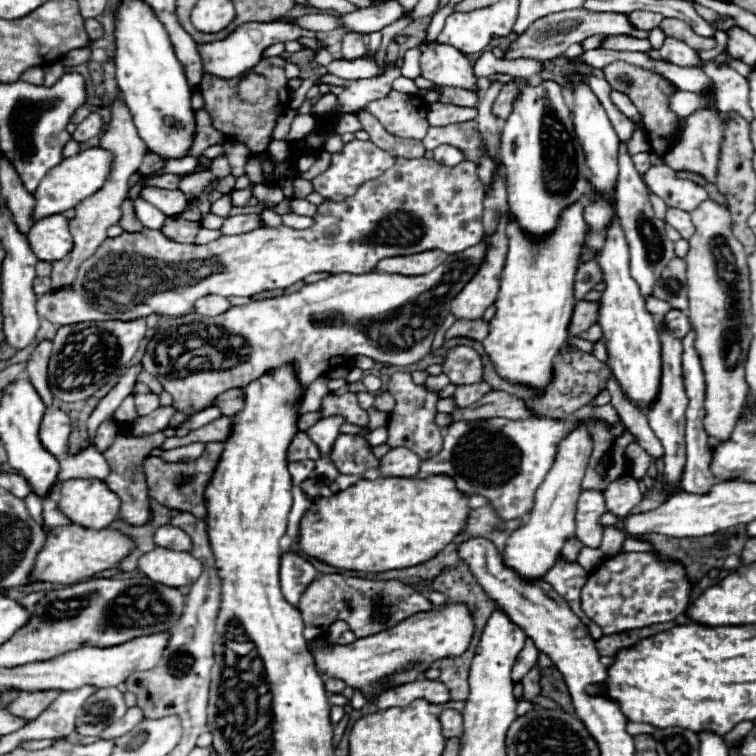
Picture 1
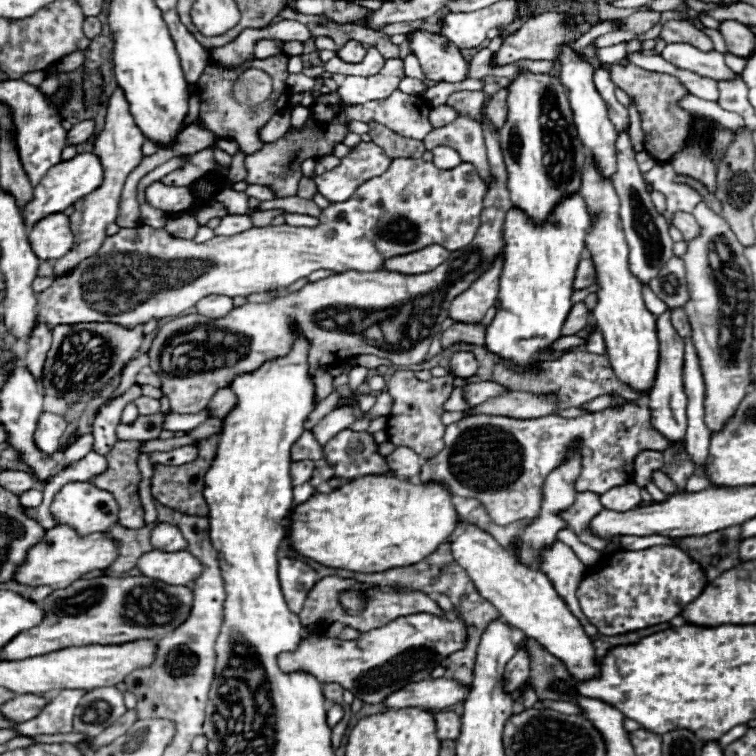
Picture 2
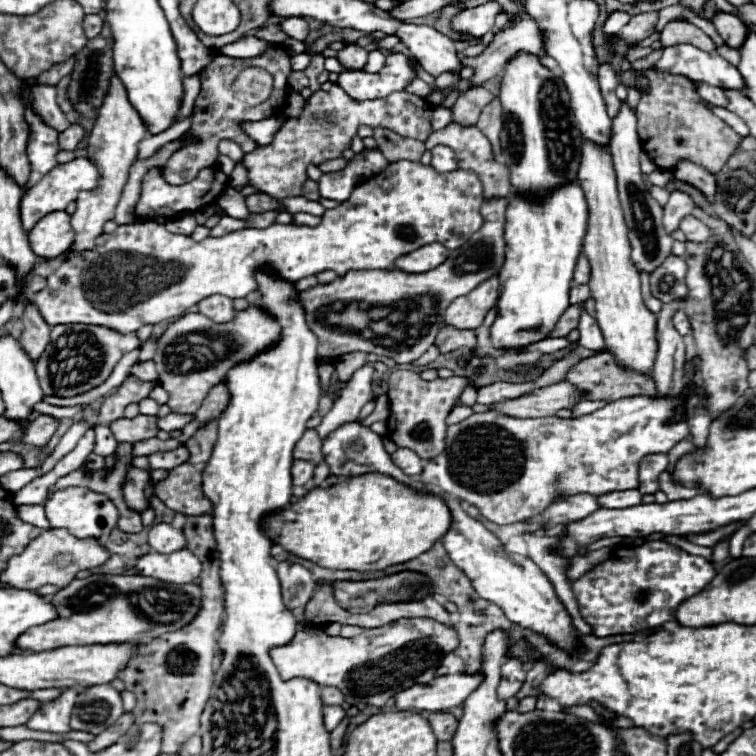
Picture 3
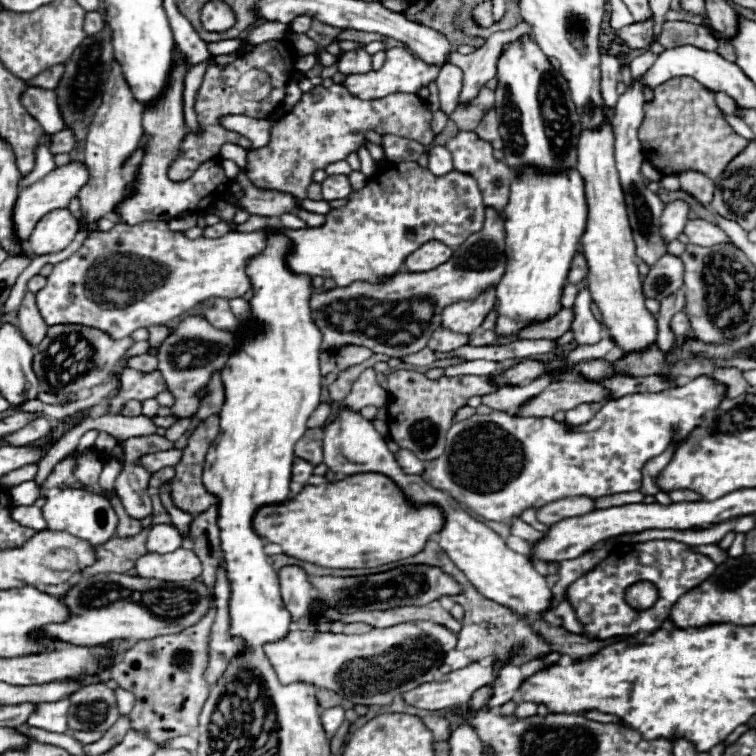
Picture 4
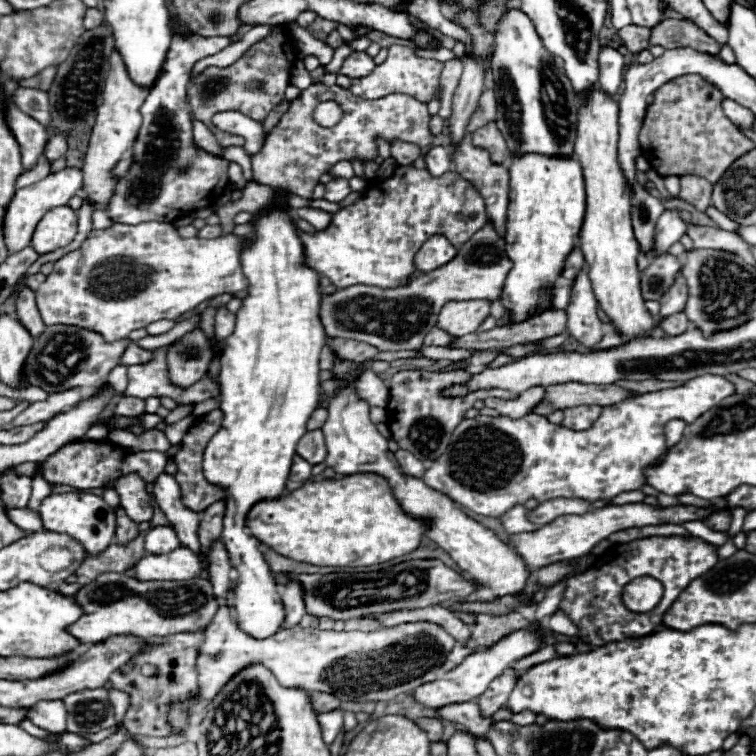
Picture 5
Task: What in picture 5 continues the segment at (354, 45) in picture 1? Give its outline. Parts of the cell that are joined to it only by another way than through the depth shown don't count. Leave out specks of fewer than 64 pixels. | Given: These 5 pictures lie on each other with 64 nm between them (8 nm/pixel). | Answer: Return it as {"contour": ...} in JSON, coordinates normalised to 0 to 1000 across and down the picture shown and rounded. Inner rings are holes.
{"contour":[[[466,69],[452,90],[450,90],[450,98],[460,101],[460,103],[476,103],[476,101],[484,101],[495,93],[495,79],[492,74],[487,74],[484,69]]]}

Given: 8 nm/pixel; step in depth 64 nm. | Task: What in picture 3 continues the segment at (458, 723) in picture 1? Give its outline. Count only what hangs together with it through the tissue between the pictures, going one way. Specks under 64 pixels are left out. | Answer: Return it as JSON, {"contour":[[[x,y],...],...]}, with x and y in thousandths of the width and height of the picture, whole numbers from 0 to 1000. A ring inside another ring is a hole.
{"contour":[[[569,944],[566,947],[569,952],[569,960],[577,971],[579,979],[598,979],[601,971],[603,971],[603,963],[606,963],[606,952],[598,947],[598,944]]]}

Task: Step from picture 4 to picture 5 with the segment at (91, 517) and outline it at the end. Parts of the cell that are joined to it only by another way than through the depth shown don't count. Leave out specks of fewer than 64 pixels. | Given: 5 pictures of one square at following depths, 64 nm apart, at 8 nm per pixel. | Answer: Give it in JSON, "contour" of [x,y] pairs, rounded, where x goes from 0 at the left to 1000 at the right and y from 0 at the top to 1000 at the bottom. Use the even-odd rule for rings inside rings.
{"contour":[[[85,651],[85,653],[66,653],[63,659],[56,661],[50,680],[58,690],[58,701],[63,704],[79,704],[98,709],[108,722],[114,725],[116,733],[122,730],[135,730],[151,712],[153,704],[153,680],[151,675],[124,653],[114,651]]]}

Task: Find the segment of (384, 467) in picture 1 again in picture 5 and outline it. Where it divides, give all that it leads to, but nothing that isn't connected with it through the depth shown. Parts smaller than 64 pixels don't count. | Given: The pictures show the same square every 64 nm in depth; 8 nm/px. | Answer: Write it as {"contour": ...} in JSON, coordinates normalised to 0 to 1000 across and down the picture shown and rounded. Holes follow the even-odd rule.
{"contour":[[[526,595],[526,598],[521,598],[521,601],[524,601],[524,608],[526,608],[526,614],[529,614],[529,619],[532,619],[534,627],[558,632],[558,627],[563,624],[558,608],[553,608],[545,598],[537,598],[537,595]]]}

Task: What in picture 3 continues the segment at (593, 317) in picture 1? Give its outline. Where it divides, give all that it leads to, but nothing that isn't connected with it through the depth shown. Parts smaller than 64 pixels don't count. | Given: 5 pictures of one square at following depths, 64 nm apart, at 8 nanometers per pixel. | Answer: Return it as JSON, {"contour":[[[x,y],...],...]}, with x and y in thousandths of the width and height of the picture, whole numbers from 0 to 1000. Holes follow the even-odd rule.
{"contour":[[[770,402],[754,405],[754,407],[743,415],[743,421],[738,423],[730,444],[733,444],[733,447],[735,447],[735,444],[751,444],[757,437],[762,437],[762,431],[765,431],[765,426],[767,426],[767,413],[770,413]]]}

